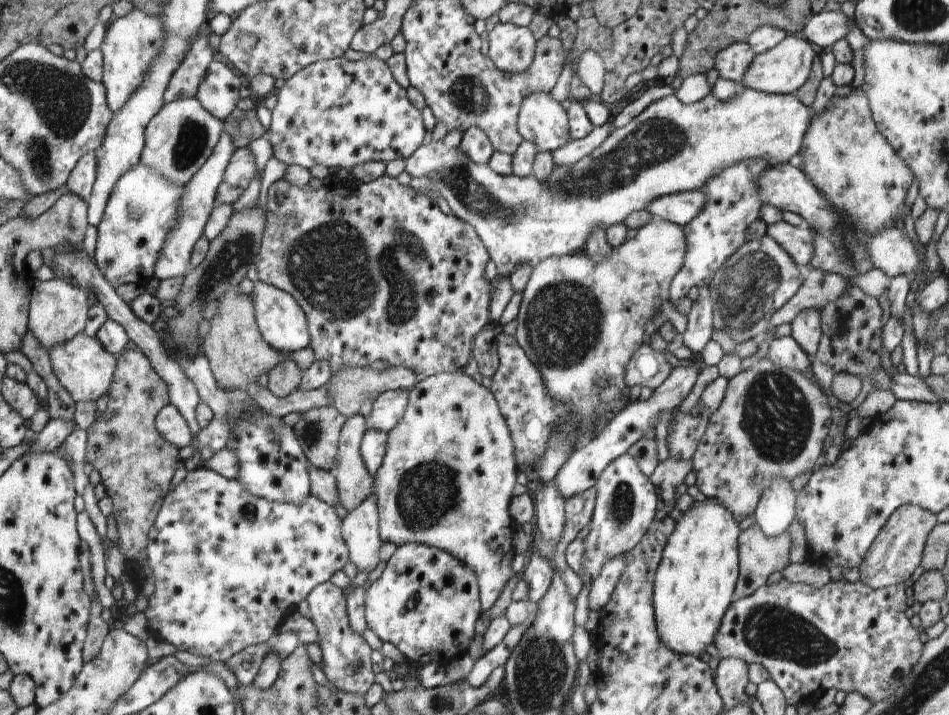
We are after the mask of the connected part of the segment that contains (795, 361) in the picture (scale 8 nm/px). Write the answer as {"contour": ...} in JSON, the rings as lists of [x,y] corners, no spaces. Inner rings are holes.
{"contour":[[[791,335],[771,338],[767,358],[775,366],[790,368],[797,372],[805,372],[812,362],[812,358],[802,351]]]}

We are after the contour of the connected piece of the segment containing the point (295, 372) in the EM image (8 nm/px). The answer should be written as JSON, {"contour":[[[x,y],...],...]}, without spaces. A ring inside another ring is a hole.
{"contour":[[[284,360],[268,373],[267,390],[281,399],[295,393],[303,382],[303,371],[292,360]]]}

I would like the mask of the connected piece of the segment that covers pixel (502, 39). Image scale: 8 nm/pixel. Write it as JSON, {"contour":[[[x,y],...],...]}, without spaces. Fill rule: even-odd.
{"contour":[[[497,23],[488,38],[488,57],[502,72],[525,72],[536,54],[536,38],[532,30],[511,23]]]}

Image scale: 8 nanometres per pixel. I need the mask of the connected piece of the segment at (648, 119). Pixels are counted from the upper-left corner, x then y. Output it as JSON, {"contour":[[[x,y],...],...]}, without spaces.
{"contour":[[[743,86],[736,92],[736,98],[718,100],[708,94],[695,104],[683,104],[673,93],[652,102],[626,126],[613,130],[601,146],[574,166],[555,165],[548,182],[538,182],[533,175],[518,178],[513,174],[497,174],[488,163],[472,162],[459,147],[449,148],[444,140],[432,140],[428,145],[421,145],[406,159],[405,171],[411,177],[423,177],[432,182],[433,189],[446,200],[452,213],[474,226],[490,260],[496,264],[498,274],[509,277],[522,265],[534,268],[544,258],[583,252],[592,230],[624,223],[632,212],[646,209],[652,200],[660,196],[700,191],[708,180],[736,162],[762,158],[772,162],[772,165],[788,163],[792,156],[800,152],[814,113],[794,94],[764,94]]]}

